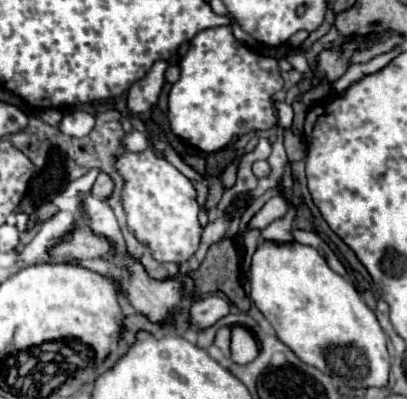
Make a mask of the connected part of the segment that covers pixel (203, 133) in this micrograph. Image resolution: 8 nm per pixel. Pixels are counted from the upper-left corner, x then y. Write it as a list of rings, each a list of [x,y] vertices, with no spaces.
[[[232,26],[198,32],[180,62],[180,70],[180,80],[168,96],[168,122],[170,130],[188,144],[202,152],[216,152],[236,136],[276,126],[272,94],[284,84],[278,62],[240,44],[232,34]]]

